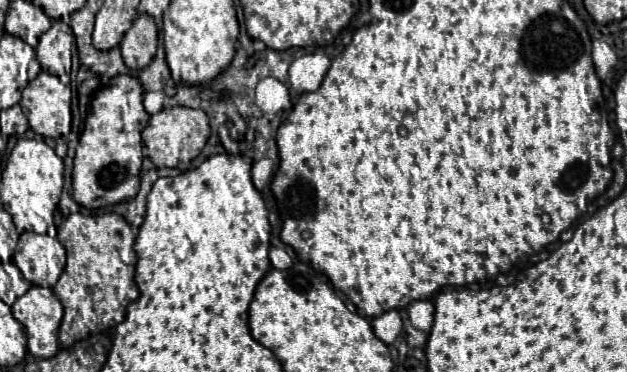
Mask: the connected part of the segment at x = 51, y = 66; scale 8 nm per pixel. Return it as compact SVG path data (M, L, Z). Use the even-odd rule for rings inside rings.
M52 21L52 27L40 37L36 59L46 73L58 75L62 81L70 79L70 51L74 33L64 21Z

